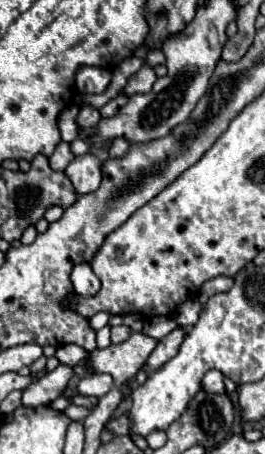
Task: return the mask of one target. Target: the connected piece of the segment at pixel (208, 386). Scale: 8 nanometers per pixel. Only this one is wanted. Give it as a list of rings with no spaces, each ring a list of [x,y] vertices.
[[[211,370],[203,376],[201,380],[201,386],[205,392],[209,394],[223,394],[225,392],[225,386],[223,386],[223,374],[219,370]]]

